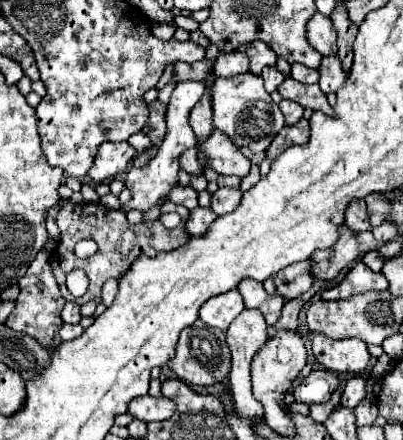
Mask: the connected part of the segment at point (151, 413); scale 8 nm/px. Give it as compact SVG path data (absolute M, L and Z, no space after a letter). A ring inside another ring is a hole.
M144 395L144 397L136 397L134 401L130 401L128 405L128 413L134 417L134 419L140 419L144 423L150 423L150 421L166 421L172 417L174 413L174 403L166 397L150 397L150 395Z

